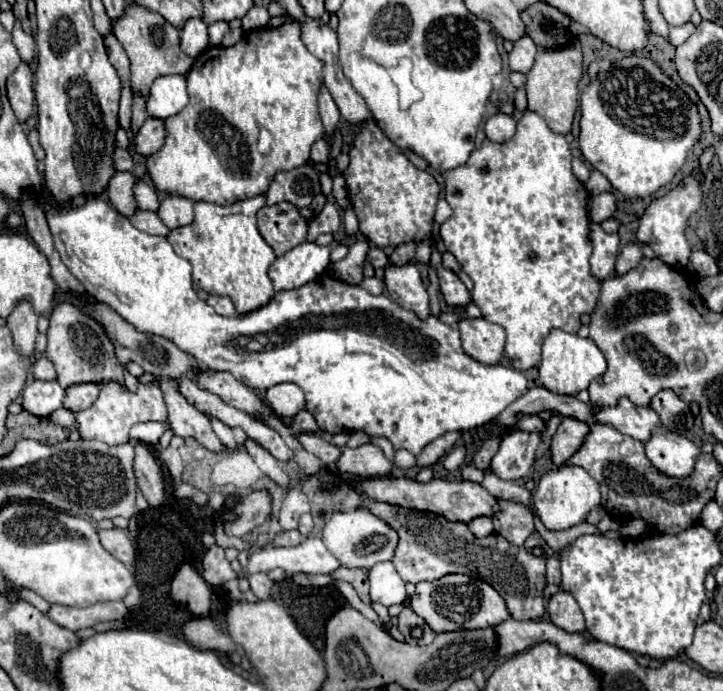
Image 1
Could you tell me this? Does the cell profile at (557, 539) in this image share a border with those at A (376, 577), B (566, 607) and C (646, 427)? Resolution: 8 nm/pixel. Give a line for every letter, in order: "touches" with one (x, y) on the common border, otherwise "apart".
A: apart
B: apart
C: apart

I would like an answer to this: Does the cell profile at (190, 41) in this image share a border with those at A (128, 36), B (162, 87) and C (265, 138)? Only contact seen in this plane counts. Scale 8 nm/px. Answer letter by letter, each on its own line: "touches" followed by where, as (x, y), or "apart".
A: touches (181, 48)
B: apart
C: touches (200, 52)

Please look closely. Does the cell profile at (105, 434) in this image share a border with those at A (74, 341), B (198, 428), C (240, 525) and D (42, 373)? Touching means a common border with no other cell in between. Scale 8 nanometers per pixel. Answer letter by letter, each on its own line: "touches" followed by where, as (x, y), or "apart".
A: touches (114, 381)
B: touches (162, 394)
C: apart
D: apart

